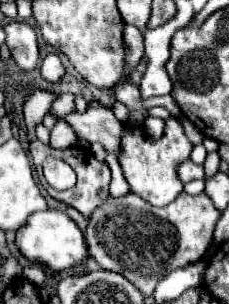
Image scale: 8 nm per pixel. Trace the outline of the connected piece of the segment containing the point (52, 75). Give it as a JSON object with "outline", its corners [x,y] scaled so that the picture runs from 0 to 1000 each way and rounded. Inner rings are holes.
{"outline":[[[205,178],[197,184],[197,197],[179,204],[179,243],[214,270],[258,270],[266,263],[266,250],[284,243],[284,224],[275,224],[249,178]]]}

